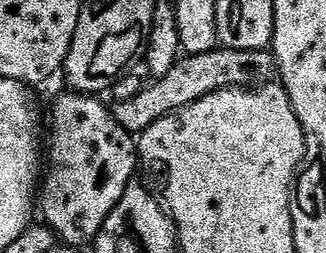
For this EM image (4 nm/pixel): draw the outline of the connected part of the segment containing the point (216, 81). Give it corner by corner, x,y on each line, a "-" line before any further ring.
218,47
207,54
185,54
167,70
163,77
154,79
153,85
142,87
131,98
116,101
112,105
111,113
115,122
128,132
140,134
159,122
172,112
178,112
180,108
186,108
191,102
203,98
212,92
218,92
224,88
248,88
256,89
258,86
268,84
275,76
275,61
268,51
252,52
251,50
231,50

